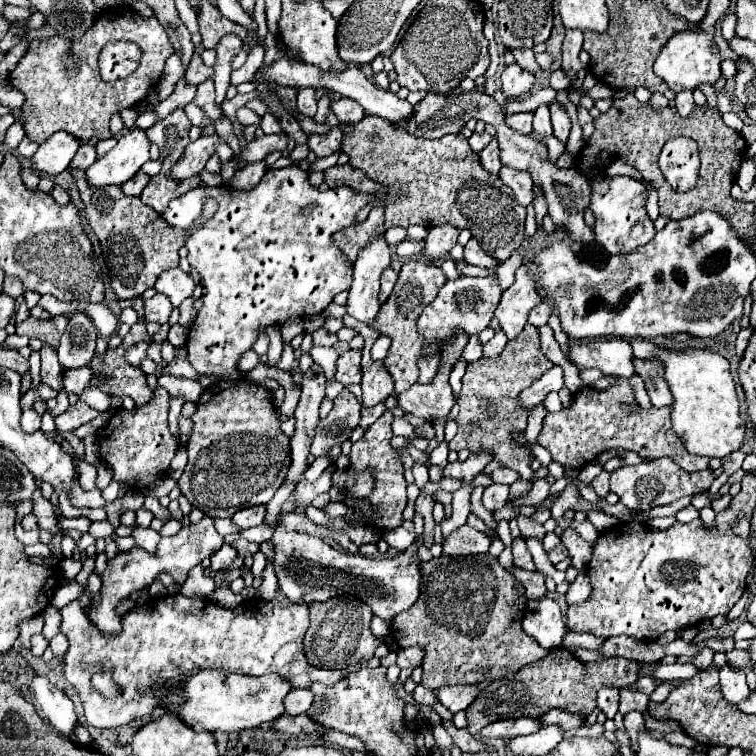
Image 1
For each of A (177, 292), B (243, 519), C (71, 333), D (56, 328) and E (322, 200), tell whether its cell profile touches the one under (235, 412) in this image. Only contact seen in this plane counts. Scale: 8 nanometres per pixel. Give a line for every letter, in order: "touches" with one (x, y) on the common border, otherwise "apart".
A: apart
B: touches (248, 507)
C: apart
D: apart
E: touches (229, 380)

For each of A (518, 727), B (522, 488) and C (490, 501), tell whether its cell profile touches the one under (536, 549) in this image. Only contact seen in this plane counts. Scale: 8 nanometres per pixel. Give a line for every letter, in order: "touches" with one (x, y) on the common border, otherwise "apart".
A: apart
B: apart
C: apart

